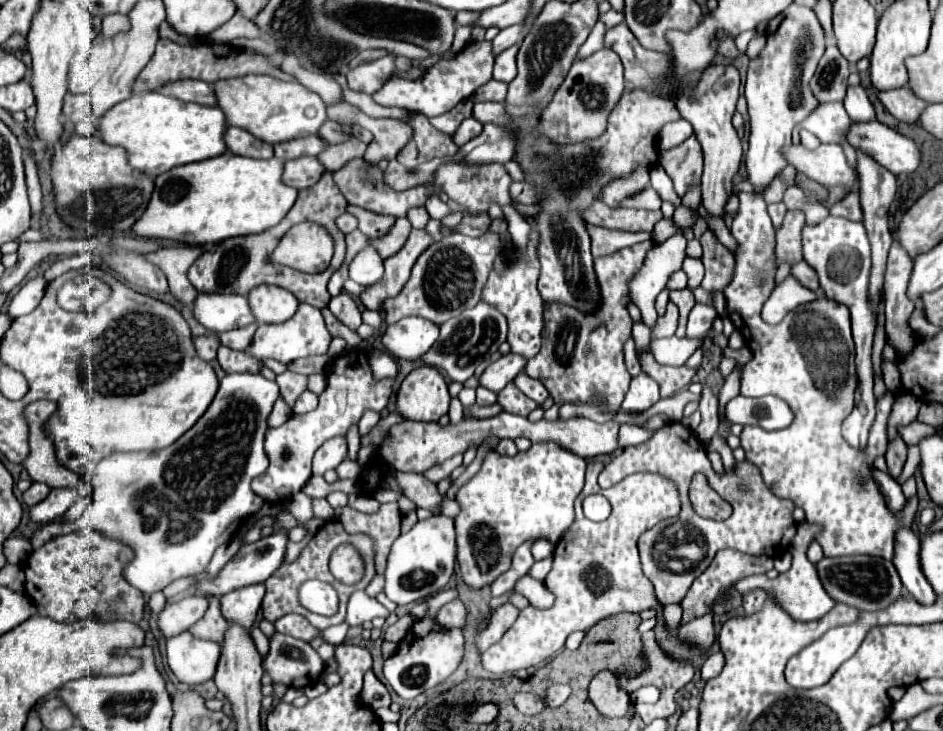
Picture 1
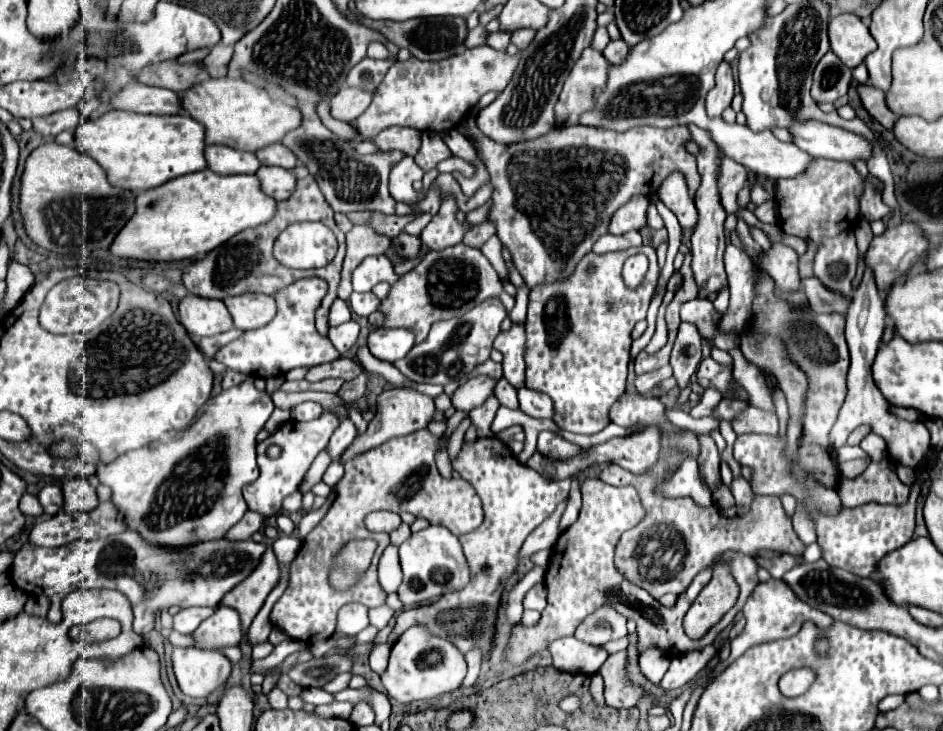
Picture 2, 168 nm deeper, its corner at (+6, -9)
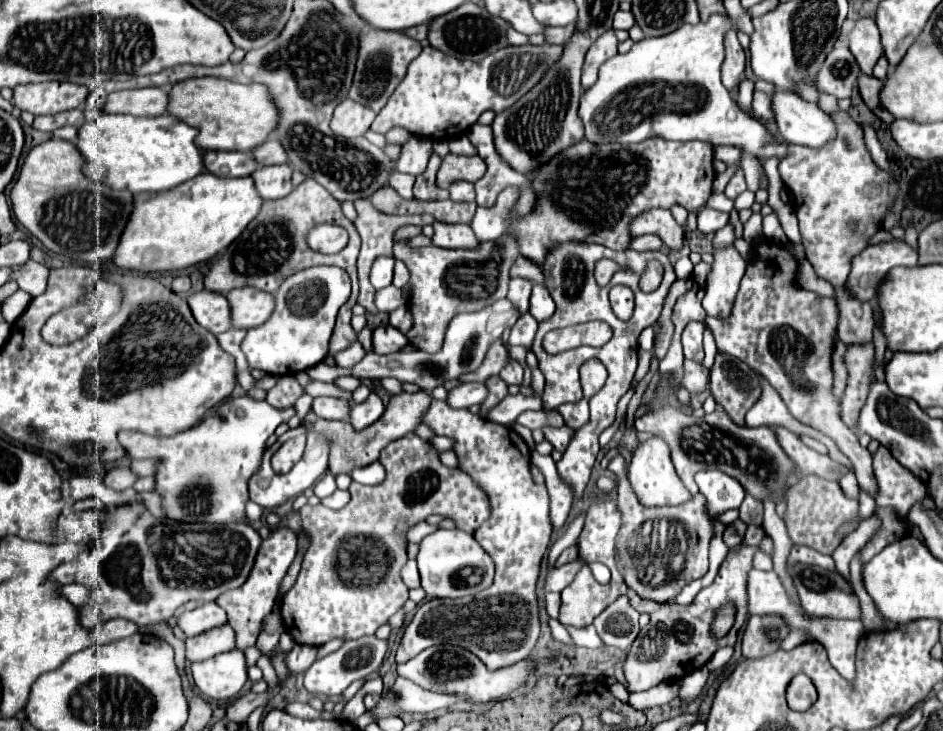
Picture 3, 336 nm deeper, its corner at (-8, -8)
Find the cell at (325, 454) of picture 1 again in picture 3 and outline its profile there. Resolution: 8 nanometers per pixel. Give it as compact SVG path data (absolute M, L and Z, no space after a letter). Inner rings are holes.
M370 394L370 398L362 404L356 404L350 412L350 424L354 426L354 430L364 430L368 426L372 426L384 412L382 400L376 394Z

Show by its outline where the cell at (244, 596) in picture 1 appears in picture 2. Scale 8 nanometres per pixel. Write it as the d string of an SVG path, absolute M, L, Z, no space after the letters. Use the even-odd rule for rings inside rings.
M216 607L214 615L202 621L192 637L194 647L198 649L222 649L238 645L242 641L240 617L230 607Z

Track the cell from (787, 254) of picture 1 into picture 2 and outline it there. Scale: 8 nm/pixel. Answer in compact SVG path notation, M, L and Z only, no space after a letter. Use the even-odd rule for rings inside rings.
M816 159L816 163L812 163L812 167L804 171L804 175L776 181L774 199L778 205L780 227L790 235L824 233L824 237L832 237L840 233L840 221L842 221L842 231L848 231L860 219L862 193L864 193L864 179L852 163Z

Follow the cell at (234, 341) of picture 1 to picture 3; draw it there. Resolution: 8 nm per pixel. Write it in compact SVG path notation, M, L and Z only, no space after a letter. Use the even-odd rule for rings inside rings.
M230 328L230 330L226 330L226 332L216 336L220 348L224 352L228 352L236 360L236 368L238 370L246 370L248 368L246 366L246 358L244 358L244 354L240 350L240 342L242 342L244 336L246 336L246 330L242 330L242 328Z

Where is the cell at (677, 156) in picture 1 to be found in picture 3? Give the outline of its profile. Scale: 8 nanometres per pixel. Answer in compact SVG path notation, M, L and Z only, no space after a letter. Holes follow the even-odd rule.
M702 210L698 214L698 230L704 234L714 234L716 230L720 230L722 226L726 226L728 222L728 214L718 212L718 210Z

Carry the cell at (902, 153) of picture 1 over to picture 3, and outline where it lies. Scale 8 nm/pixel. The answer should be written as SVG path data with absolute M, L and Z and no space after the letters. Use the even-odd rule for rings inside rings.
M772 94L772 108L778 122L778 134L782 134L782 138L786 138L792 144L818 148L818 146L826 146L836 138L834 120L818 104L810 104L798 98L798 94Z

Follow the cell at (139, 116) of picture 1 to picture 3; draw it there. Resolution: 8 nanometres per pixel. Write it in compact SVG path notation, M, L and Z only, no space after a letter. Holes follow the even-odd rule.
M100 114L94 122L86 122L78 130L78 150L90 164L106 166L106 184L114 190L160 192L204 172L202 150L196 146L198 130L176 116L138 118L126 114Z

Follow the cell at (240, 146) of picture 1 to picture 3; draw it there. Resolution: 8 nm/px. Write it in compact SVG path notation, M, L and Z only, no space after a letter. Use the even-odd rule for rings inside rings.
M206 150L204 166L208 172L218 176L250 176L258 168L252 154L226 150Z

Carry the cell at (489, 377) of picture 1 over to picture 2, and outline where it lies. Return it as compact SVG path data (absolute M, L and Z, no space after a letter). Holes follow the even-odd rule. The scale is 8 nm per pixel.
M484 375L468 379L450 397L452 399L452 407L458 409L458 411L466 411L466 413L472 411L474 407L480 407L486 401L486 397L492 395L494 385L496 385L496 379L484 377Z

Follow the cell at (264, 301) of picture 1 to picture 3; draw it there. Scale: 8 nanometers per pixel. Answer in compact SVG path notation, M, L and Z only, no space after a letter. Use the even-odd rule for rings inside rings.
M250 286L242 290L230 290L226 296L232 308L234 316L234 326L236 328L256 328L262 322L266 322L276 306L276 300L268 292L260 290L250 290Z

